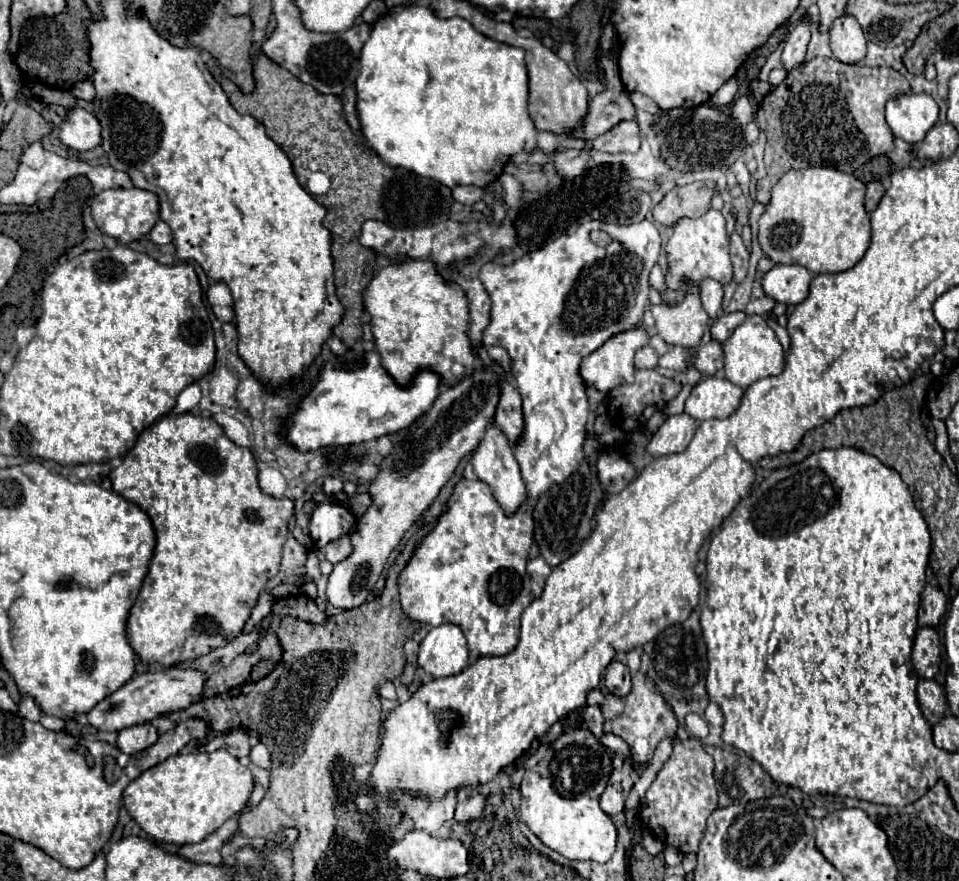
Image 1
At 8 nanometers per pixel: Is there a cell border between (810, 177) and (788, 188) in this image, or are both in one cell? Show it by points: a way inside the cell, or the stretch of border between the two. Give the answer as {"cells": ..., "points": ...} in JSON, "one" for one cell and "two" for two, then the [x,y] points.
{"cells":"one","points":[[799,187]]}

